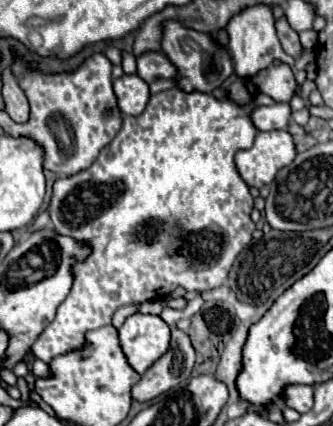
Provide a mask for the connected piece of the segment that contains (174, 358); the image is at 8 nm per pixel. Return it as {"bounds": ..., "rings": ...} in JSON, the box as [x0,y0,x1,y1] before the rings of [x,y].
{"bounds":[132,327,196,401],"rings":[[[172,327],[170,349],[132,387],[132,397],[136,401],[150,401],[160,393],[186,381],[192,373],[194,359],[196,351],[190,343],[190,337],[182,329]]]}

